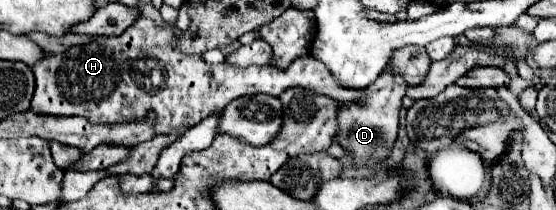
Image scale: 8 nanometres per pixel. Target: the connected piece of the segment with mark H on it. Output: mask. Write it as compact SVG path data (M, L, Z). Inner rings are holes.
M139 17L131 27L127 27L125 33L117 37L95 37L95 41L71 47L63 53L49 53L41 61L33 65L33 73L37 79L35 95L31 99L31 111L43 113L43 115L81 115L87 117L91 123L97 125L111 125L111 123L131 123L131 121L149 121L155 129L155 133L171 133L175 127L187 123L197 125L215 111L221 111L229 101L243 97L243 95L271 95L279 97L285 89L291 87L303 87L307 91L329 95L335 101L357 101L363 91L349 93L349 89L341 89L331 77L329 71L321 65L321 61L313 57L299 57L295 59L287 69L277 67L237 67L231 63L217 63L209 65L203 55L187 55L175 47L175 41L179 35L167 27L157 25L155 21L147 17ZM149 113L155 113L155 119L149 119Z

